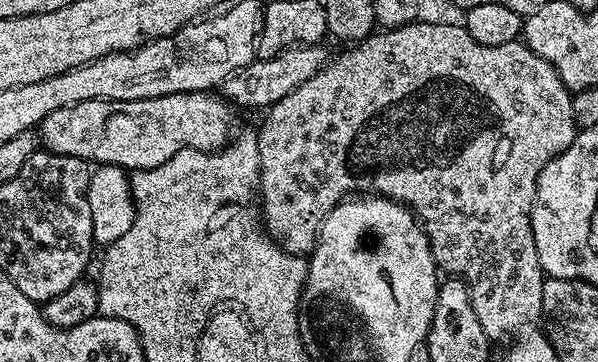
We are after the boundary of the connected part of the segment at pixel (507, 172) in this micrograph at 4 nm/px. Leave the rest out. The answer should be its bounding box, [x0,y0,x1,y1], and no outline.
[256,21,576,344]

